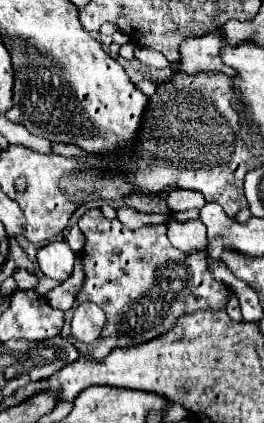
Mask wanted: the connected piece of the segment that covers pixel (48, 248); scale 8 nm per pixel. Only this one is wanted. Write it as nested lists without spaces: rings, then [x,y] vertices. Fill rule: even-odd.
[[[52,242],[38,250],[38,268],[42,276],[64,282],[70,278],[76,256],[66,242]]]

